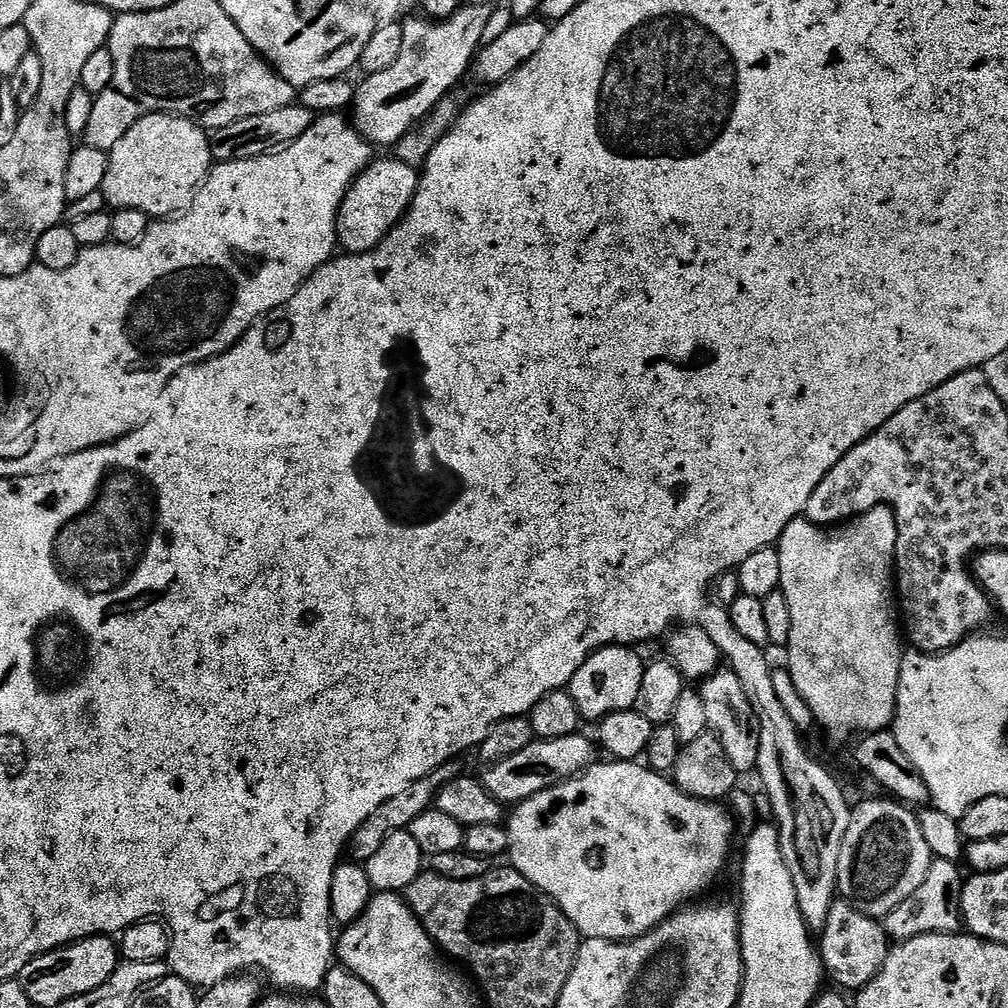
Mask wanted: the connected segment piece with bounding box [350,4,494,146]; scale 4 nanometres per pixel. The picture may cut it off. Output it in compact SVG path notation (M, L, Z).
M472 4L461 7L460 11L439 22L417 14L403 21L402 51L398 53L398 62L390 66L390 70L382 70L378 74L364 76L356 89L356 98L350 109L354 127L369 144L389 144L395 146L413 131L435 108L449 95L448 92L463 76L469 75L472 62L482 47L482 34L490 21L493 5Z

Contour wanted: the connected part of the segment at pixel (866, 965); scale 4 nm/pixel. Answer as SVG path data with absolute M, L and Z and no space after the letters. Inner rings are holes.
M843 898L837 899L836 903L830 906L826 926L818 936L818 951L827 979L831 983L833 980L837 984L833 984L837 989L865 988L882 970L889 947L890 941L879 919L862 914Z

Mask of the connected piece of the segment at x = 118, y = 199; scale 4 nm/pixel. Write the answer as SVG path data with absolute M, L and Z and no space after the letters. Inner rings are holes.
M152 112L134 122L134 126L130 126L130 130L126 130L126 135L118 141L118 146L114 146L108 153L106 182L102 191L109 209L142 210L142 214L149 218L172 218L191 208L200 185L207 180L213 167L212 141L209 133L195 119Z

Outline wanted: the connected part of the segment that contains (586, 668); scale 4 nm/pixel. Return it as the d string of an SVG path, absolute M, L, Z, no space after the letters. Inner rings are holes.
M628 646L600 648L574 674L567 691L574 698L581 717L585 721L599 722L615 712L633 711L638 702L638 689L642 686L642 674L646 667L640 661L639 651Z

